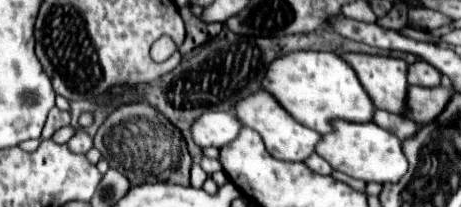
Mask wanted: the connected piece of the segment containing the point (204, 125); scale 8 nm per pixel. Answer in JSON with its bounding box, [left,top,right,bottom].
[191,111,241,147]

